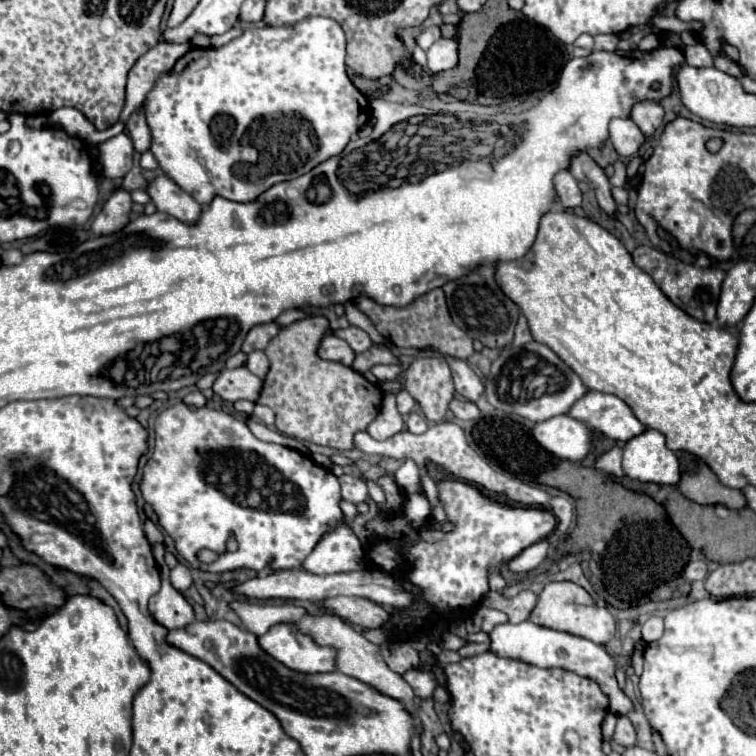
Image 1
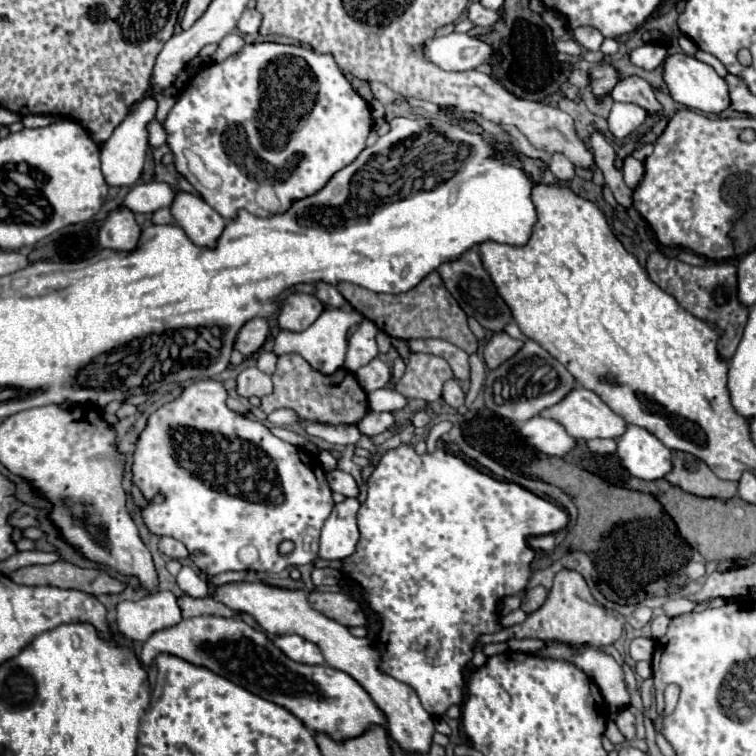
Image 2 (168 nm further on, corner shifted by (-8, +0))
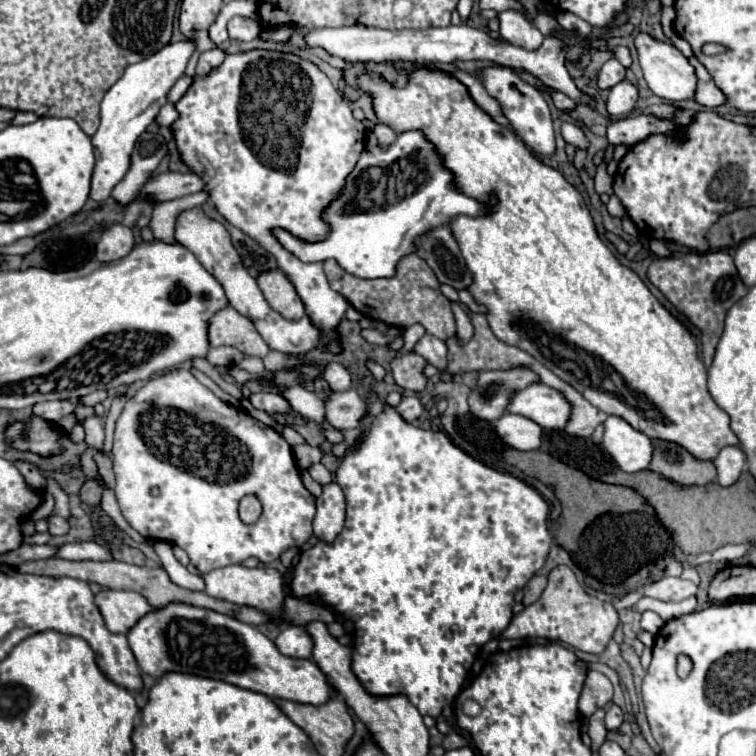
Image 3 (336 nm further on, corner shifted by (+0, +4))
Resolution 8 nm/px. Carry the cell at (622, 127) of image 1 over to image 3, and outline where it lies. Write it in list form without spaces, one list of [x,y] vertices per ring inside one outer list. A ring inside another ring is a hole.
[[[623,81],[609,91],[607,113],[611,117],[625,117],[635,109],[635,103],[637,103],[637,87],[631,85],[629,81]]]

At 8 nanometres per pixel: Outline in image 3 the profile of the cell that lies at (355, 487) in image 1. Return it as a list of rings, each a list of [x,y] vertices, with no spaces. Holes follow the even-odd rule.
[[[315,463],[309,467],[309,475],[313,475],[313,479],[321,485],[329,485],[329,481],[333,481],[333,475],[329,473],[329,469],[321,463]]]

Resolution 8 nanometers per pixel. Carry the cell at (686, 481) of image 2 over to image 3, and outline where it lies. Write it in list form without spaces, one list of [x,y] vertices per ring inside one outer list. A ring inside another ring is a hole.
[[[653,441],[651,471],[679,483],[679,485],[709,485],[717,477],[717,469],[711,461],[699,461],[677,443]]]

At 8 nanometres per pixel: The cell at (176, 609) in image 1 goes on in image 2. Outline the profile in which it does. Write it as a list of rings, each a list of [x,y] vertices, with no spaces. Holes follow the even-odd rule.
[[[171,591],[117,605],[117,629],[129,641],[147,641],[155,631],[177,625],[179,621],[181,609],[177,609],[177,597]]]

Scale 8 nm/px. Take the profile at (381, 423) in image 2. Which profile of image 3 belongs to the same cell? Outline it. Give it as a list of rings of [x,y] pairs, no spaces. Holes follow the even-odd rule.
[[[355,387],[343,393],[331,393],[325,407],[327,421],[341,431],[361,427],[361,421],[367,415],[367,401],[355,391]]]

